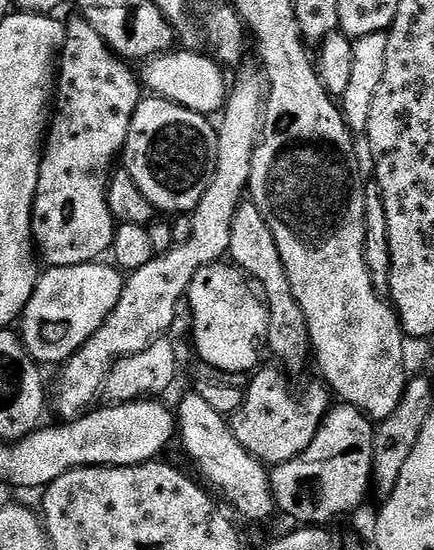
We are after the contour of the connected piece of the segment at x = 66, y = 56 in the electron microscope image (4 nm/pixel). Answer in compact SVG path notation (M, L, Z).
M74 16L68 19L65 27L65 42L61 46L59 55L59 73L55 78L55 113L51 118L51 129L47 134L47 141L43 147L43 157L41 160L41 171L39 172L39 188L37 189L37 198L33 201L33 237L40 253L49 261L50 267L54 266L78 266L104 259L110 253L113 245L113 233L115 231L115 215L112 205L109 201L109 184L111 175L114 173L113 161L122 157L123 151L129 141L129 129L133 126L133 117L137 112L137 106L140 105L143 97L143 82L140 77L133 75L133 70L128 61L122 60L114 54L106 42L95 32L95 28L86 18Z

